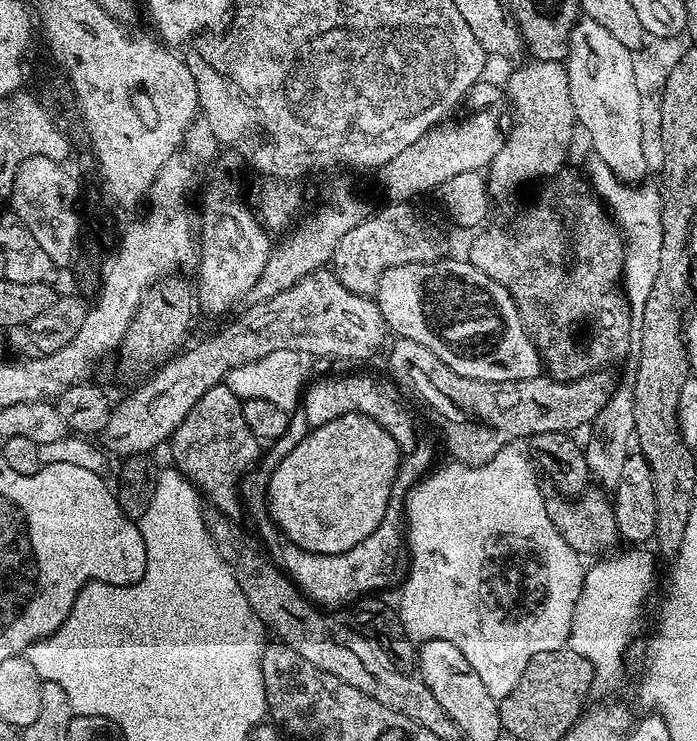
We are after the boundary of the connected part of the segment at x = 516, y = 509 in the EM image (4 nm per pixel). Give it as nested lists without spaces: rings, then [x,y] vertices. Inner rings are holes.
[[[506,447],[477,468],[452,462],[449,468],[425,475],[406,496],[410,563],[398,603],[400,621],[413,641],[445,640],[458,646],[474,674],[497,698],[518,686],[522,670],[538,654],[567,645],[586,571],[582,556],[567,545],[551,522],[545,493],[540,493],[532,464],[518,448]]]

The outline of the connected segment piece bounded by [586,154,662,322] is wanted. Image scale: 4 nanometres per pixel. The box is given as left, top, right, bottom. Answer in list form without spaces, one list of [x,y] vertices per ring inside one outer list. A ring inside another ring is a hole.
[[[592,154],[589,157],[587,179],[590,181],[595,195],[610,209],[611,215],[626,237],[622,287],[624,295],[628,297],[632,319],[638,322],[646,310],[646,298],[650,298],[650,290],[654,290],[654,278],[658,278],[658,266],[662,254],[660,210],[655,199],[644,200],[642,193],[631,192],[628,189],[631,187],[627,183],[617,180],[616,175],[610,170],[610,166],[600,156]]]

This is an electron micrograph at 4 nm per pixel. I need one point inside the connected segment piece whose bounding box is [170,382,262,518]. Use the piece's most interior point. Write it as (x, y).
(213, 447)

